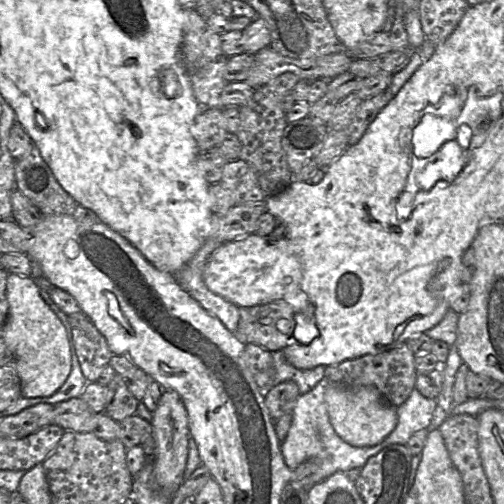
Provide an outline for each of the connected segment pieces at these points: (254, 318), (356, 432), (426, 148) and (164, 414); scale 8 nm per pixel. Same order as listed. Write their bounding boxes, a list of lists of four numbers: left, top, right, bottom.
[[233,299,297,352],[325,385,397,446],[413,114,457,158],[151,390,190,493]]

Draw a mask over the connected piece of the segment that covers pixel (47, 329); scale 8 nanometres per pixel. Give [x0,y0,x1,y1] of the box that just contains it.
[4,273,71,398]

